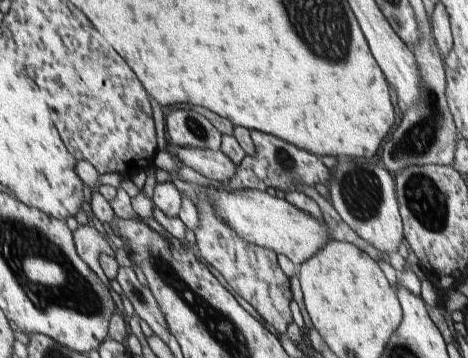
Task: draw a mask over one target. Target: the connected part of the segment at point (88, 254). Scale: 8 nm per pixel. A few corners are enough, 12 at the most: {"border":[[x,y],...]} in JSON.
{"border":[[79,224],[74,232],[82,260],[110,286],[99,258],[114,257],[102,234],[95,227]]}

